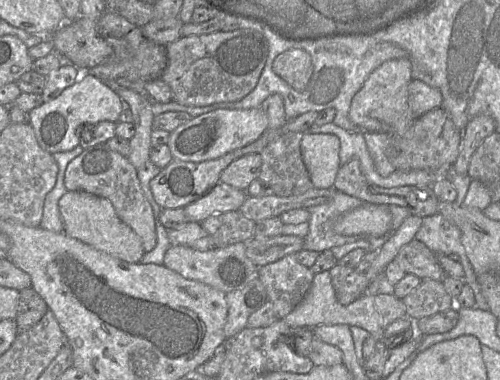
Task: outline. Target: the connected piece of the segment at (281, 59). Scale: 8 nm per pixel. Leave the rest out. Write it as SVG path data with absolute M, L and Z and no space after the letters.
M290 49L279 54L273 61L273 71L293 89L304 89L311 73L311 59L300 49Z

